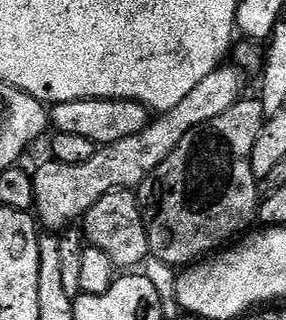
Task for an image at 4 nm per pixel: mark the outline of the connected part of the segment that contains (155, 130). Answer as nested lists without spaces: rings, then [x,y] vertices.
[[[219,66],[215,72],[208,74],[208,78],[204,78],[204,82],[200,82],[200,86],[196,86],[196,90],[191,90],[181,102],[176,102],[176,106],[172,106],[172,110],[155,115],[147,123],[146,128],[140,130],[140,134],[132,134],[132,138],[123,138],[121,142],[99,147],[94,156],[88,158],[88,162],[80,162],[80,166],[68,166],[64,162],[50,158],[47,159],[47,164],[40,165],[36,170],[33,169],[34,212],[37,223],[51,233],[61,233],[63,230],[77,225],[85,217],[86,212],[92,210],[92,206],[96,206],[96,202],[100,202],[100,198],[104,198],[104,194],[119,190],[134,190],[142,185],[150,177],[152,170],[156,170],[156,166],[160,166],[160,162],[164,162],[164,158],[168,158],[168,154],[172,154],[172,150],[176,150],[176,146],[180,146],[180,138],[184,138],[184,134],[188,134],[188,130],[200,126],[204,122],[212,122],[212,118],[224,114],[224,110],[232,110],[232,106],[236,106],[238,101],[243,99],[245,92],[242,91],[246,88],[247,73],[237,66],[226,67]]]

